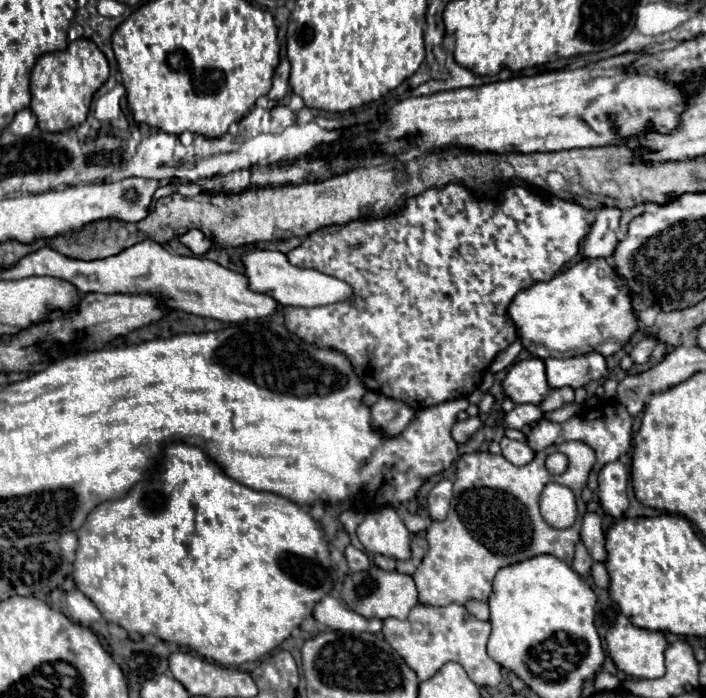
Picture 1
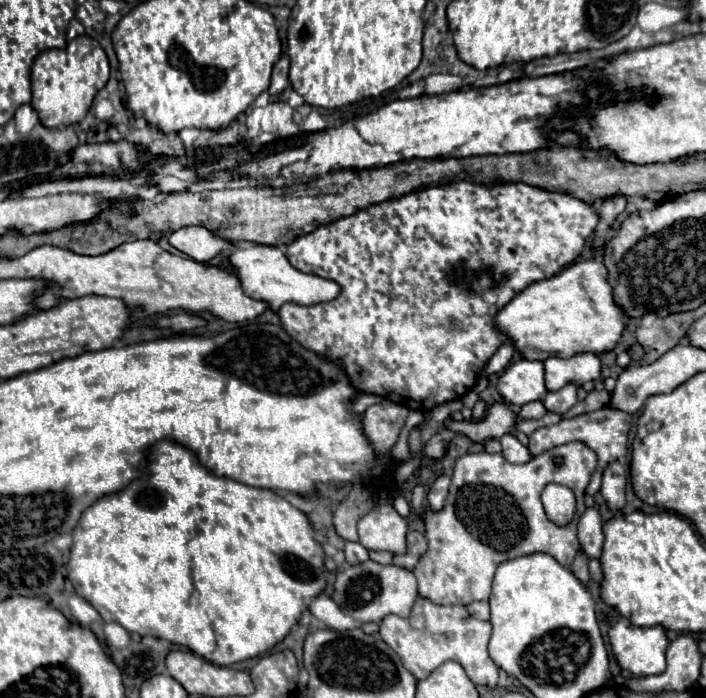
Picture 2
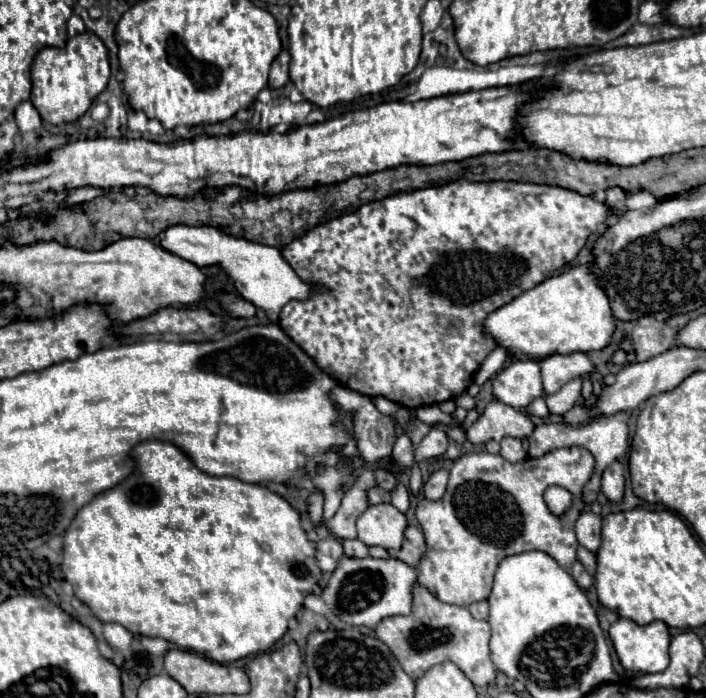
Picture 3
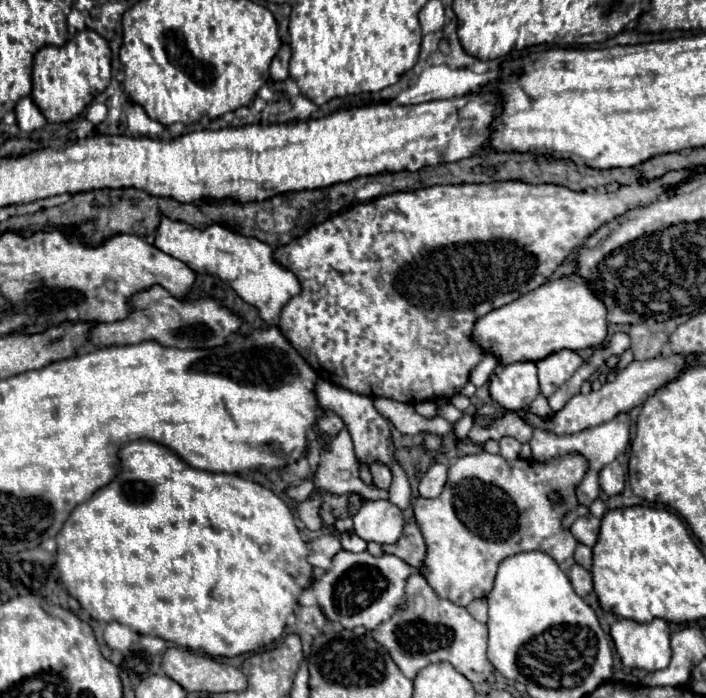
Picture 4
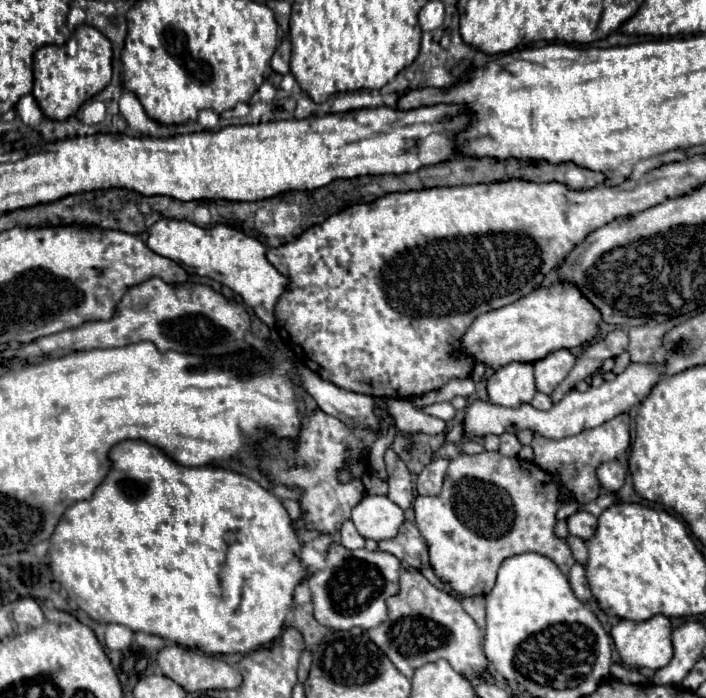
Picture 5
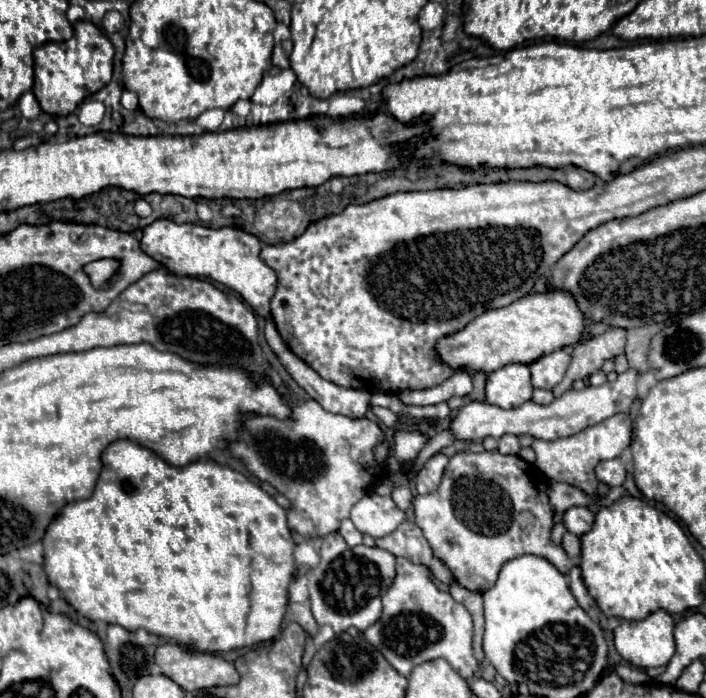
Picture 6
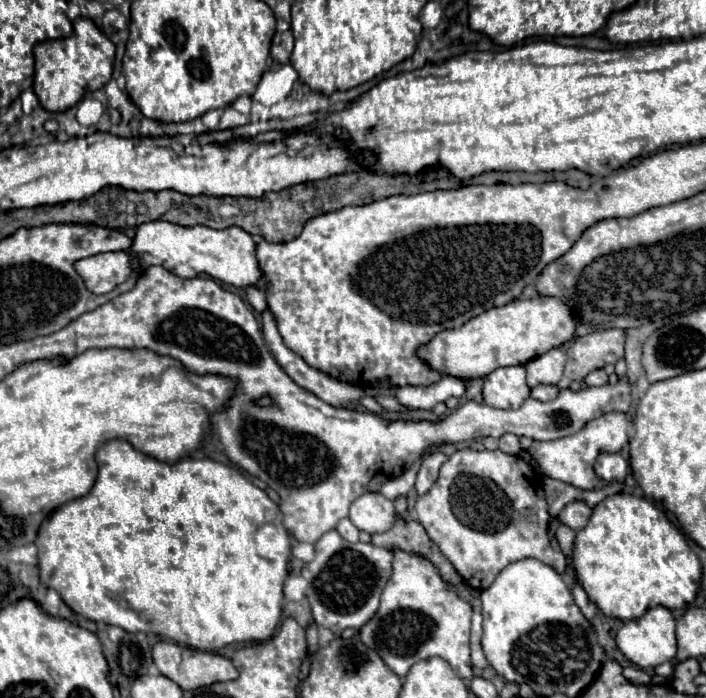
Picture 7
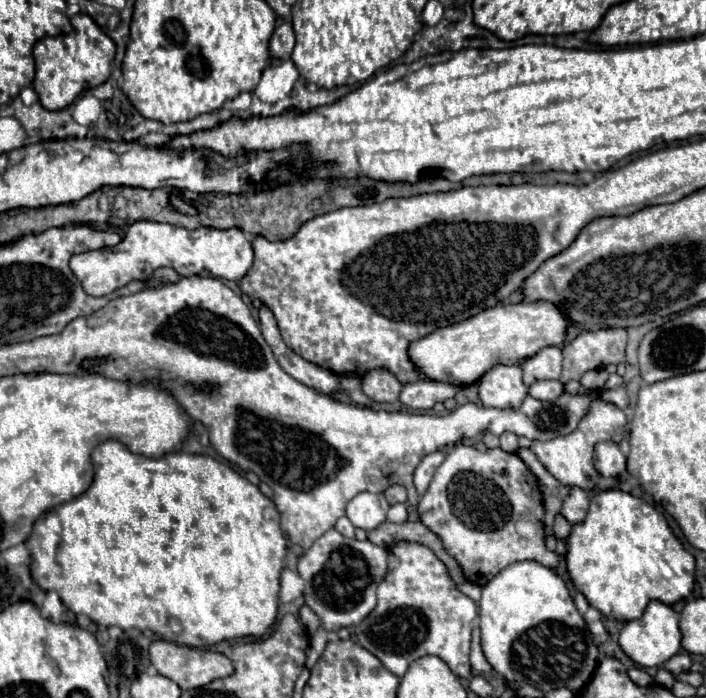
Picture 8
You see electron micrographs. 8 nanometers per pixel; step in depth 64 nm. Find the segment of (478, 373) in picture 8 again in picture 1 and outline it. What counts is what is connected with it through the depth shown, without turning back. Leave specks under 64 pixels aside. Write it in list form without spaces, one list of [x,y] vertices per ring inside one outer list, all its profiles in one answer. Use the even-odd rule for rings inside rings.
[[[582,260],[556,274],[548,282],[536,282],[512,300],[508,316],[514,320],[524,348],[538,358],[570,358],[588,352],[612,356],[622,350],[638,330],[638,316],[632,312],[632,292],[604,260]]]

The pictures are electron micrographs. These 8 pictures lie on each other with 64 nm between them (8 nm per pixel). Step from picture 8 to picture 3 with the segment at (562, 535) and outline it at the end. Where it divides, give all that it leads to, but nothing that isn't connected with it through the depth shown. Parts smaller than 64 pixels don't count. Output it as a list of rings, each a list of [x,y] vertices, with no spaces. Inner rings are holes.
[[[578,546],[578,560],[584,564],[584,568],[588,570],[590,576],[596,574],[596,556],[592,552],[588,552],[584,546]]]

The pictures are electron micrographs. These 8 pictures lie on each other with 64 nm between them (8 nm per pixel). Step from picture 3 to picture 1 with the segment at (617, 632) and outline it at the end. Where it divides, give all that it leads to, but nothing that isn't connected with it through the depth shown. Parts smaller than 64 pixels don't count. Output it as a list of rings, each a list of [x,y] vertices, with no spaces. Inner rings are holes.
[[[620,614],[616,618],[616,624],[606,632],[606,648],[608,654],[612,658],[612,662],[616,664],[618,670],[622,670],[628,676],[634,678],[660,678],[664,676],[664,650],[666,650],[668,642],[664,638],[662,632],[650,632],[650,630],[642,630],[632,626],[632,622]]]

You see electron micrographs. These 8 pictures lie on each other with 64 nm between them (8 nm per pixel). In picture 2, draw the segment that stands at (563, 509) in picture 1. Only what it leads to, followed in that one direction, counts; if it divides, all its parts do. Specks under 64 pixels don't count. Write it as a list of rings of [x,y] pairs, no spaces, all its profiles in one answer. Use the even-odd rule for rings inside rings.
[[[548,484],[541,494],[541,501],[546,516],[550,520],[552,516],[560,520],[560,522],[554,522],[556,526],[566,526],[576,512],[576,498],[572,490],[559,484]]]

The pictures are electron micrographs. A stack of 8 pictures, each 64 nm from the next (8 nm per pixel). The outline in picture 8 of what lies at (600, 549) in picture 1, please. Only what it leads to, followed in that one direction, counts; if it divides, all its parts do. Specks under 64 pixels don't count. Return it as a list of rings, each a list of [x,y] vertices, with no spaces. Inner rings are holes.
[[[570,488],[570,496],[564,500],[564,506],[562,506],[562,512],[560,514],[572,526],[574,524],[580,524],[586,518],[588,504],[590,504],[590,498],[588,498],[588,494],[582,488]]]

